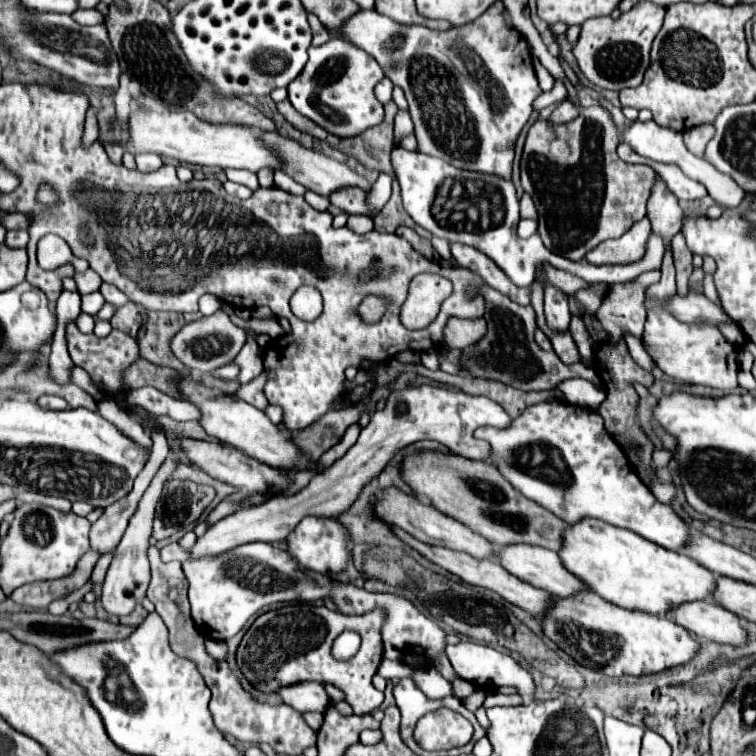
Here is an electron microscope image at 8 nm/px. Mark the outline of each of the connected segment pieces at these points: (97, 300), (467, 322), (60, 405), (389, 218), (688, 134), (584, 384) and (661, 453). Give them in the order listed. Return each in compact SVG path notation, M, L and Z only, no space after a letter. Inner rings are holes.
M100 291L82 297L82 311L88 315L96 315L102 309L102 305L104 305L104 297Z
M450 319L444 329L444 351L450 349L466 349L478 343L480 329L484 329L482 337L486 335L486 321L484 319Z
M42 395L42 397L38 397L38 405L42 409L54 409L54 411L68 407L68 403L62 397L56 397L56 395Z
M394 181L394 185L392 185L392 197L388 199L388 203L386 203L384 209L380 211L380 215L374 219L374 229L383 233L394 233L394 229L400 227L400 225L408 225L408 227L412 227L420 237L432 239L432 235L430 235L426 229L414 225L412 219L410 219L410 215L404 211L402 199L400 199L400 187L398 187L398 183Z
M698 125L692 129L683 131L684 145L694 153L694 155L702 155L704 147L706 147L706 137L714 135L714 127L712 125Z
M568 379L558 385L558 389L564 393L566 401L584 409L596 409L604 401L604 391L594 385L592 381L584 379Z
M656 450L652 455L652 462L656 470L664 468L668 465L672 458L672 453L666 450Z

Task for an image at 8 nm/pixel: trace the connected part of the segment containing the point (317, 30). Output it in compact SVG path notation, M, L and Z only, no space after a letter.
M312 13L308 15L308 23L310 23L310 27L312 27L312 33L314 33L314 39L312 39L312 45L322 45L322 43L326 43L332 35L326 31L326 27L318 21L318 17L314 17Z

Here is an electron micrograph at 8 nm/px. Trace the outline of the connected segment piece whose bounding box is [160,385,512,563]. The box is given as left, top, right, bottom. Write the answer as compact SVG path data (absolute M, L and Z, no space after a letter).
M420 385L420 387L408 387L402 391L392 391L384 411L376 411L370 423L362 429L358 441L348 449L344 457L340 457L334 465L324 469L320 475L314 475L312 481L298 491L292 497L274 495L266 499L264 503L242 507L236 513L220 519L214 523L198 541L194 547L184 549L180 543L170 543L160 549L160 557L164 563L170 561L194 561L198 557L218 557L230 549L236 549L244 543L264 541L284 541L288 533L306 517L338 517L344 513L360 495L360 491L378 477L386 465L394 459L394 455L422 439L434 439L442 445L446 445L452 453L462 455L466 459L482 459L488 461L490 443L476 439L474 431L478 427L496 427L506 429L512 425L512 417L488 397L474 397L466 395L462 391L450 391L444 387L432 387L432 385Z

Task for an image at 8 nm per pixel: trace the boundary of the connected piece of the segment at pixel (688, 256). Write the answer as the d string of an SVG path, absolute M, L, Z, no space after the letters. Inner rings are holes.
M682 231L674 235L672 253L674 253L678 295L684 297L684 293L688 291L688 279L690 279L690 275L692 275L692 253L690 253L688 247L686 247L686 241L684 241L684 237L682 237Z

